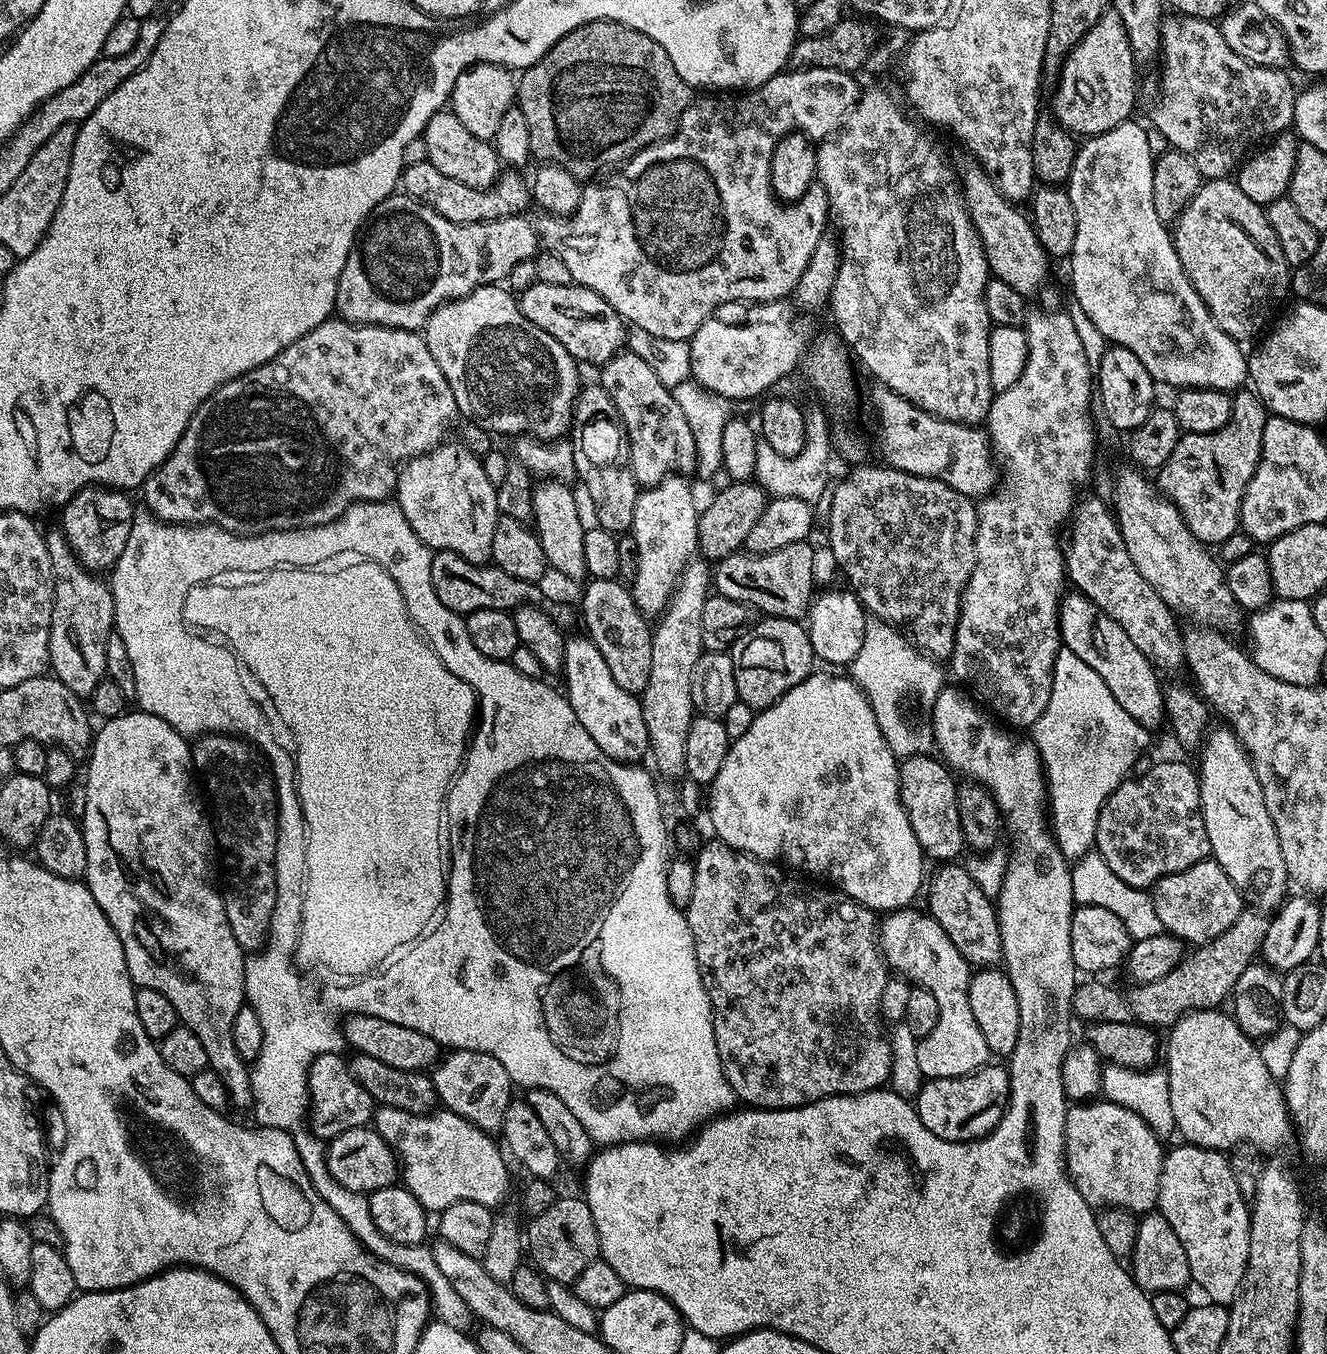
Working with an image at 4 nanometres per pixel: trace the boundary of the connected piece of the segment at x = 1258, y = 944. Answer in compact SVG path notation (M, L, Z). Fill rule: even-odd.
M1241 911L1240 918L1222 935L1216 936L1210 943L1201 943L1193 956L1185 955L1177 967L1164 977L1132 986L1126 992L1126 999L1133 1017L1147 1026L1171 1026L1187 1013L1219 1009L1223 1005L1220 1003L1235 993L1238 978L1242 978L1242 970L1246 970L1263 949L1269 921L1263 911Z

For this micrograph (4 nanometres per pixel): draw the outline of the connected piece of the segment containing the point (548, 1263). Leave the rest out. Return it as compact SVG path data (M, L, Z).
M568 1196L558 1198L542 1214L531 1217L528 1223L526 1252L532 1255L531 1263L549 1281L568 1282L579 1274L585 1266L597 1259L600 1251L594 1218L588 1209L588 1201Z

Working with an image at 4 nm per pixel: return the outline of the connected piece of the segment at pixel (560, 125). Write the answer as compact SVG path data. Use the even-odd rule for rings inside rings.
M595 20L590 24L583 24L575 28L573 32L567 32L550 51L542 57L538 63L531 64L529 68L523 69L518 80L518 108L524 113L526 126L529 130L529 150L533 157L540 159L544 164L557 164L559 168L570 170L576 179L581 182L592 182L600 178L603 172L612 172L619 164L624 164L627 160L639 157L645 148L652 147L653 144L661 143L675 133L680 126L680 119L686 109L691 108L694 103L694 89L691 84L674 70L674 62L670 62L670 54L654 42L646 34L642 34L633 28L627 28L624 24L615 24L612 20Z

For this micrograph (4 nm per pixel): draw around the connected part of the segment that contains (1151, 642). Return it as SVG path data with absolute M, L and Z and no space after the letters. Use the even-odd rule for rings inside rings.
M1088 500L1079 505L1075 513L1076 525L1072 528L1072 545L1066 548L1066 572L1069 579L1079 584L1079 591L1087 596L1103 615L1114 614L1114 604L1118 612L1118 626L1126 630L1130 642L1142 650L1142 654L1152 661L1153 665L1176 668L1185 663L1184 650L1178 650L1174 632L1166 620L1166 609L1169 608L1159 592L1142 576L1131 555L1117 518L1108 512L1098 500Z

